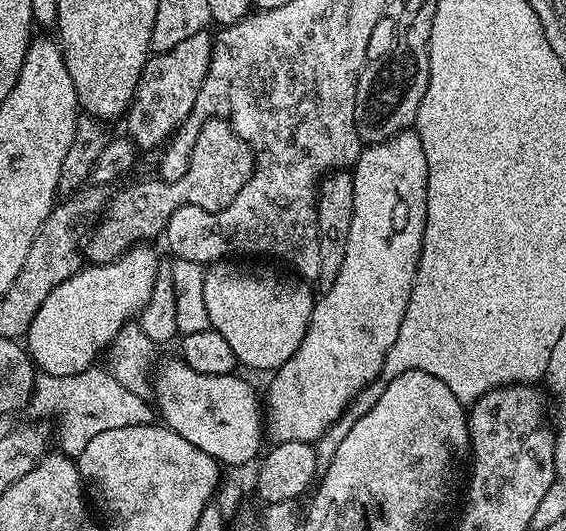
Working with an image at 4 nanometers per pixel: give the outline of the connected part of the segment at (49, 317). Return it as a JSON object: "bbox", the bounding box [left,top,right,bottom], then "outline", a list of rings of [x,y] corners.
{"bbox":[24,245,160,377],"outline":[[[139,245],[110,263],[83,266],[44,297],[24,336],[24,346],[41,374],[72,377],[99,362],[121,327],[131,322],[149,301],[160,268],[158,255],[150,247],[153,246]]]}

